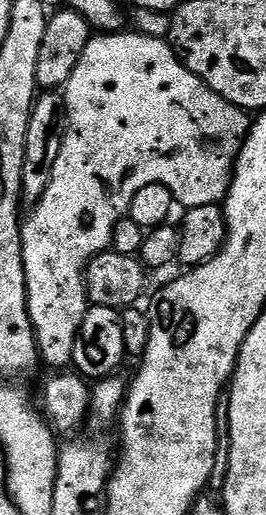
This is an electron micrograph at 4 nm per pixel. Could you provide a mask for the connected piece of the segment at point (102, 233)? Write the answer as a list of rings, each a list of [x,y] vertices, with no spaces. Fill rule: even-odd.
[[[137,31],[128,32],[93,35],[86,43],[86,51],[82,51],[82,59],[78,63],[78,67],[74,67],[74,75],[70,75],[68,84],[62,93],[64,103],[68,107],[68,123],[64,131],[64,142],[58,151],[58,163],[54,163],[54,175],[50,179],[50,187],[46,191],[46,195],[42,195],[40,202],[29,212],[32,214],[29,217],[27,214],[20,231],[24,270],[26,271],[28,314],[32,318],[32,326],[38,338],[40,356],[45,362],[48,360],[56,368],[53,370],[56,371],[63,370],[71,362],[76,336],[82,327],[82,319],[90,308],[84,270],[88,268],[88,263],[93,257],[97,257],[111,246],[116,224],[126,217],[134,195],[138,195],[138,191],[142,191],[142,187],[164,185],[172,192],[173,202],[179,208],[181,205],[181,210],[220,205],[228,195],[240,148],[244,146],[244,141],[248,138],[249,114],[245,110],[239,109],[234,103],[230,103],[222,95],[215,93],[202,79],[198,79],[198,75],[194,75],[194,71],[190,71],[180,62],[180,56],[174,52],[171,44],[165,38],[148,37]]]

